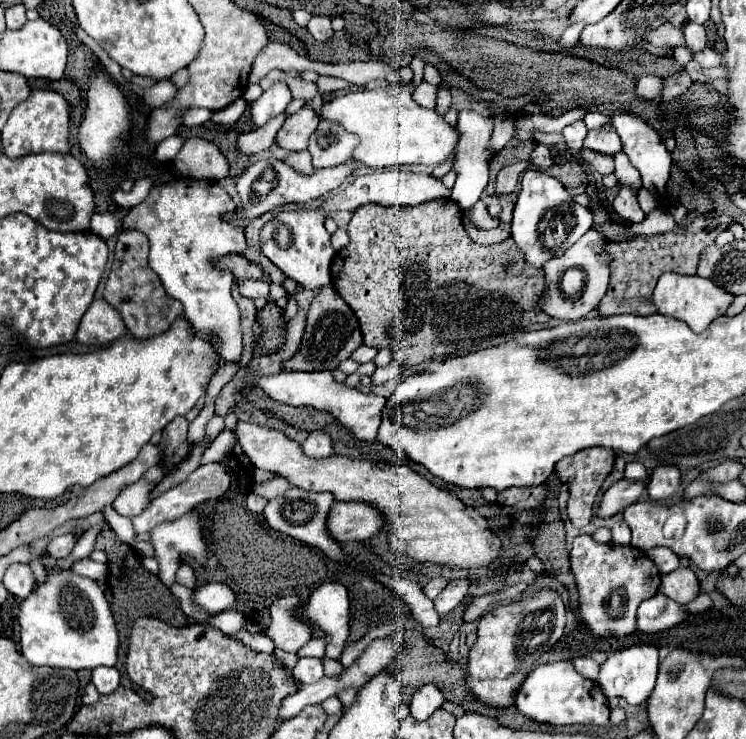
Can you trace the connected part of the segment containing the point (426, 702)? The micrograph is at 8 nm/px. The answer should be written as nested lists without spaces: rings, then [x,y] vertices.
[[[423,685],[415,695],[413,695],[413,701],[411,701],[411,717],[415,717],[417,721],[425,721],[429,719],[435,709],[439,709],[443,705],[445,697],[441,693],[439,687],[435,685]]]

